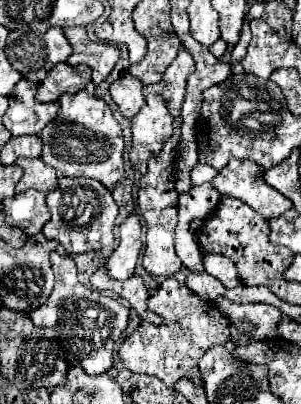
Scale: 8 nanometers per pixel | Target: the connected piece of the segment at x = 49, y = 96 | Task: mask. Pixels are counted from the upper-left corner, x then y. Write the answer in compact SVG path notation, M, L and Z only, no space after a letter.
M57 64L49 70L45 80L39 84L37 90L37 102L55 102L61 94L73 94L79 90L85 90L85 86L91 82L91 70L83 66L69 66L69 64Z

